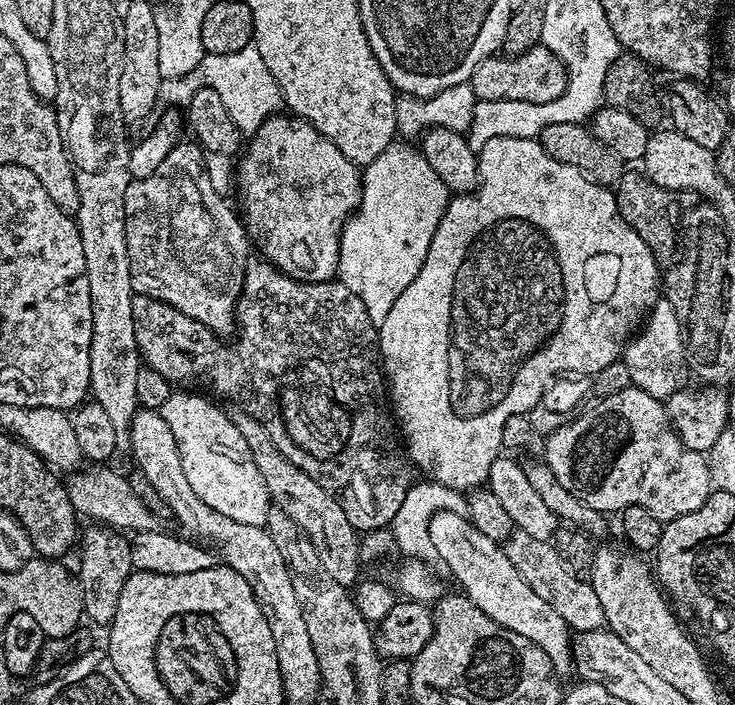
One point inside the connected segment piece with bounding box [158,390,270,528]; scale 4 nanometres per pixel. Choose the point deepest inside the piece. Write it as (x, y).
(220, 467)

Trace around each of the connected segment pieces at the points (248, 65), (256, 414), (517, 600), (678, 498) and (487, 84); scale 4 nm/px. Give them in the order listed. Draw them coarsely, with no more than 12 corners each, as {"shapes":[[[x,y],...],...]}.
{"shapes":[[[255,43],[206,54],[196,72],[241,134],[281,111]],[[244,271],[228,345],[133,295],[140,359],[209,384],[367,534],[414,483],[377,325]],[[456,510],[430,518],[438,560],[498,626],[557,673],[574,636],[497,541]],[[633,386],[547,433],[543,463],[605,514],[667,522],[714,487]],[[542,43],[476,67],[477,100],[553,102],[567,66]]]}

